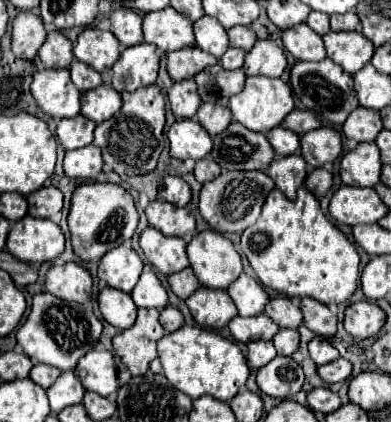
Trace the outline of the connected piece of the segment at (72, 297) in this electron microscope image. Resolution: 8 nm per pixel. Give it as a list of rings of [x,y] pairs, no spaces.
[[[57,263],[47,271],[45,291],[55,297],[63,297],[63,301],[87,303],[91,301],[93,277],[79,263]]]

